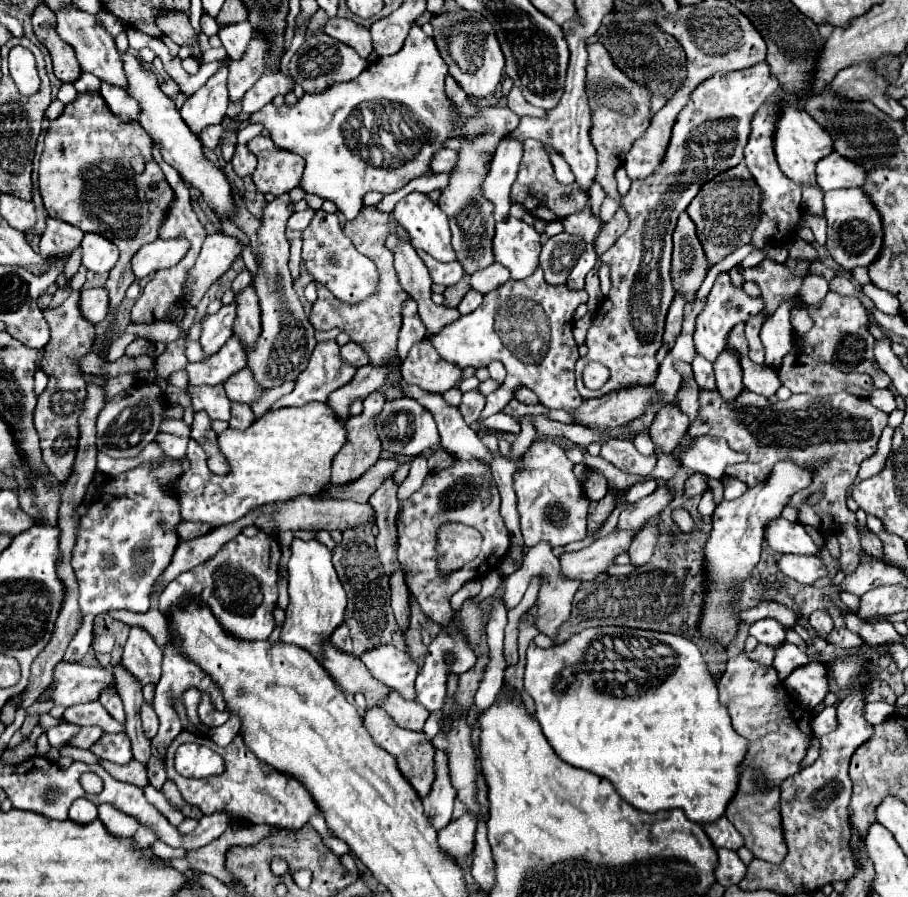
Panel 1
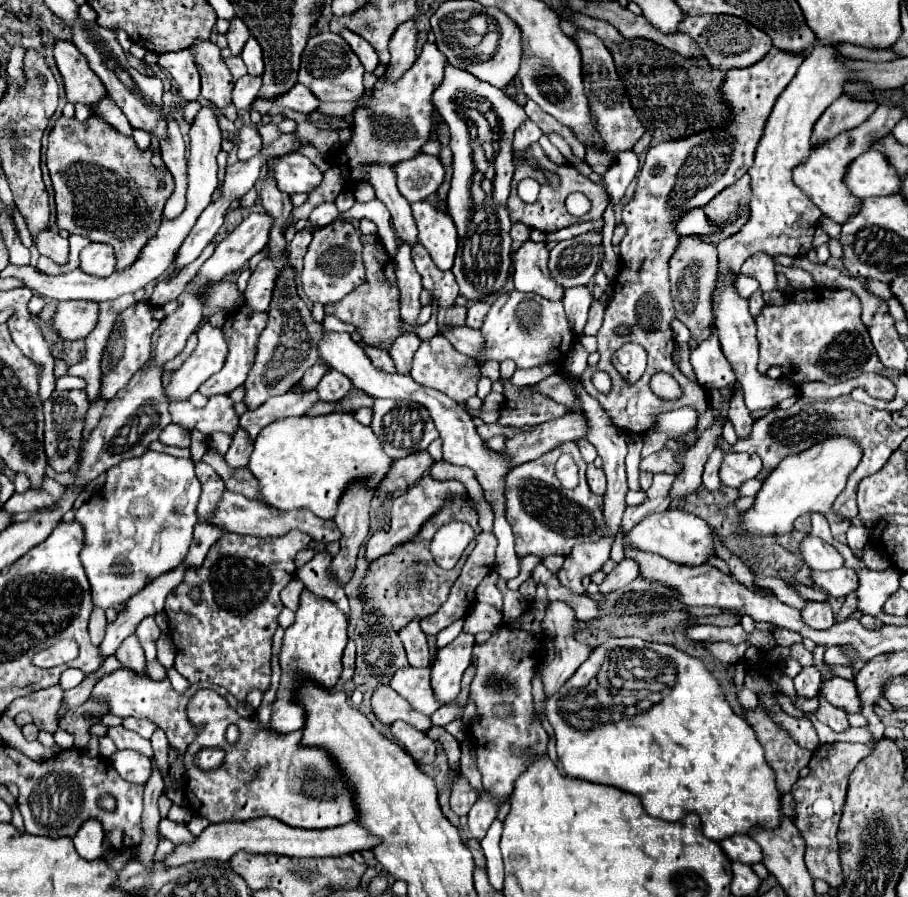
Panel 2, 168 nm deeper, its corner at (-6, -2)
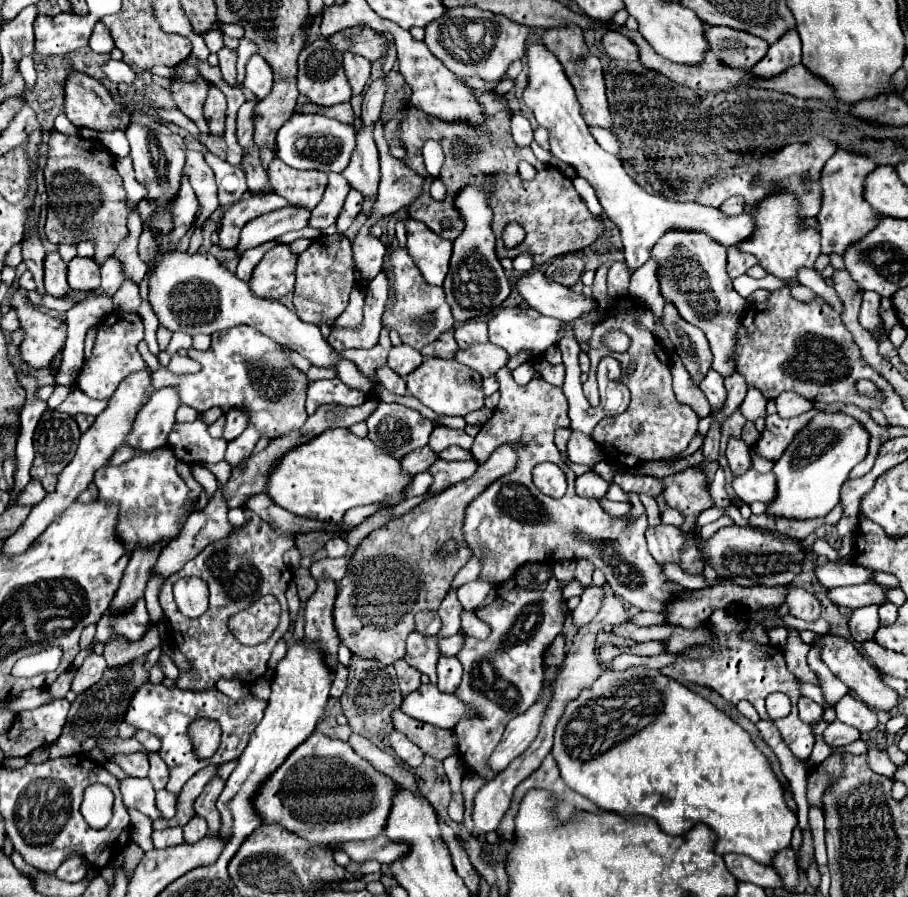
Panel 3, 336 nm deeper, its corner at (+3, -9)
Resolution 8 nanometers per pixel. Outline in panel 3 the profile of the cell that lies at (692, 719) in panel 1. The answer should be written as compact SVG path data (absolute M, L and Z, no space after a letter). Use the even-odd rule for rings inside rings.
M645 666L629 668L623 672L603 670L601 676L593 682L593 686L581 690L581 694L575 700L567 702L565 712L559 718L555 728L555 744L551 754L559 766L563 782L575 792L595 802L599 808L613 810L621 816L641 814L641 816L655 818L659 828L671 836L679 836L687 832L693 824L703 822L717 834L715 852L719 852L721 856L729 852L737 852L737 854L751 856L759 864L771 864L771 858L775 856L775 852L789 846L791 832L797 824L795 812L791 812L783 800L781 782L773 774L767 758L755 748L749 734L741 726L737 726L737 722L733 722L727 714L717 710L703 696L685 688L681 682L663 676L659 670L651 670ZM635 678L655 680L659 692L663 694L663 706L665 706L663 714L659 714L659 718L647 728L643 728L639 734L633 734L631 738L615 744L603 754L597 754L595 758L589 758L589 760L571 758L567 754L563 736L565 736L565 726L571 720L573 712L585 706L585 700L595 698L599 692L607 692L607 686L619 686L621 680L635 680Z

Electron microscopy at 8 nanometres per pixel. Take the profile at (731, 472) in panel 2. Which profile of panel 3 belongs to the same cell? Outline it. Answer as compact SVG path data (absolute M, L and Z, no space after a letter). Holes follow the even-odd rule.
M749 468L739 476L731 476L731 488L743 502L759 500L767 504L767 500L771 500L771 496L775 494L775 476L771 476L771 472L757 474L753 468Z

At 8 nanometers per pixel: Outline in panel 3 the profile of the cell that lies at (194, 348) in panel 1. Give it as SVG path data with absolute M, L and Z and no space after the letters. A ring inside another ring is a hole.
M173 354L171 362L169 362L169 370L173 374L195 374L199 372L199 362L191 360L189 356L181 356L181 354Z

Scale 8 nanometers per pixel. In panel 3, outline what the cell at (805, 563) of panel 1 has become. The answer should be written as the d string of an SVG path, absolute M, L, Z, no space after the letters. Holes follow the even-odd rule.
M867 582L867 584L857 584L857 586L839 586L839 588L829 588L827 590L827 598L837 604L837 606L845 606L845 608L861 608L861 606L869 606L869 604L883 604L885 594L883 588L879 584Z

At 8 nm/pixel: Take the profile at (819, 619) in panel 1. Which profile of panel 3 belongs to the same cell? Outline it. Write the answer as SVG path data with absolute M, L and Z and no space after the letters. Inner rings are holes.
M797 586L789 588L787 606L789 606L791 616L801 618L805 622L815 622L819 618L819 610L821 610L819 600L813 594L809 594L807 590L797 588Z

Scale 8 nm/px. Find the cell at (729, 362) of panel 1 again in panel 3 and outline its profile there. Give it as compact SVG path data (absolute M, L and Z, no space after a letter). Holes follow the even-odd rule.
M729 436L725 454L727 454L727 460L729 460L729 466L731 466L733 474L739 474L739 472L743 472L743 470L747 470L751 466L749 446L741 438Z

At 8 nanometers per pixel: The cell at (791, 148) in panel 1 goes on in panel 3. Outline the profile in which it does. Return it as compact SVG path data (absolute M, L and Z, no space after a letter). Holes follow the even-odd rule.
M839 148L823 166L821 170L821 210L817 214L819 220L819 234L821 234L821 254L843 254L847 244L859 240L875 226L879 212L871 210L867 200L863 198L863 176L875 168L875 162L867 154L859 154L847 148Z

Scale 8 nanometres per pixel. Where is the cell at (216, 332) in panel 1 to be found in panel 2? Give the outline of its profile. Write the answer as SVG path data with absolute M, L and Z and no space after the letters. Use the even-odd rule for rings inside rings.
M206 321L198 329L198 347L184 361L184 365L174 371L170 383L164 387L168 401L184 401L214 373L218 373L226 361L228 345L224 341L222 329L208 325Z

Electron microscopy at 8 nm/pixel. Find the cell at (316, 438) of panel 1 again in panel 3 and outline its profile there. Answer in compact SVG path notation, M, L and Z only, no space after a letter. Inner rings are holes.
M331 428L285 452L267 474L267 494L291 514L341 522L343 514L361 504L383 502L395 506L411 478L399 468L399 460L377 448L369 438L359 438L347 428Z

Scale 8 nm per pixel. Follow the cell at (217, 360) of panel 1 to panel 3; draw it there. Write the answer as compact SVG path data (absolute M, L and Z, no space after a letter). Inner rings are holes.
M241 324L231 328L229 332L217 332L213 334L209 350L199 351L191 347L188 349L188 356L201 364L201 370L197 374L186 376L173 374L167 368L154 372L143 405L155 390L173 384L179 388L181 404L193 406L197 412L205 412L213 406L221 406L223 412L227 412L233 406L245 408L249 420L257 428L263 428L263 436L267 438L283 436L283 432L301 428L303 420L307 420L305 374L297 368L291 368L279 344L275 344L271 338L263 336L255 328Z

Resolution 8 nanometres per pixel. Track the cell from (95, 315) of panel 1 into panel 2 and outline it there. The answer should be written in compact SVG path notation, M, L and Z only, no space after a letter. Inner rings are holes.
M62 301L56 307L52 327L62 341L84 339L98 321L98 303L92 301Z

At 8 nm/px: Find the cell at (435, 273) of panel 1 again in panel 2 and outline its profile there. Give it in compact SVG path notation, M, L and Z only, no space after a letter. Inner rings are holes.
M422 245L412 247L412 261L422 277L422 287L432 293L434 301L438 301L438 307L452 307L458 297L458 285L454 281L454 275L450 271L440 271Z

